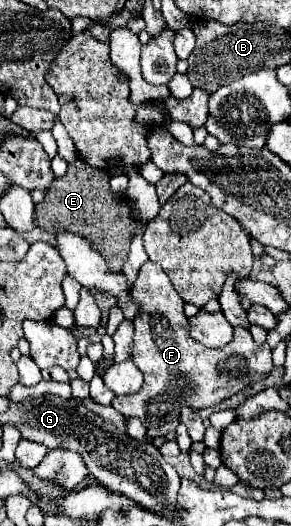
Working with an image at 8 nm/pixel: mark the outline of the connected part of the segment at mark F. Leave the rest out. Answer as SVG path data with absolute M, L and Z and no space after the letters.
M151 261L145 263L139 269L131 291L135 293L135 301L143 305L143 313L139 313L133 323L135 335L131 359L143 371L145 383L135 395L115 397L111 401L111 407L115 407L121 415L137 417L147 429L159 429L173 421L181 413L183 405L193 409L219 405L223 399L271 373L271 347L267 343L257 345L251 333L243 327L237 327L233 341L221 349L209 349L191 339L187 333L187 317L183 315L185 303L159 265Z

